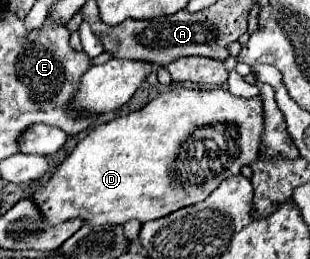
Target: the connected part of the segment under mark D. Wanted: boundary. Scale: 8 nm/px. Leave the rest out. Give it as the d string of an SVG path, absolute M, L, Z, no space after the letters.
M173 88L165 94L159 94L157 98L153 98L147 106L143 106L141 110L137 112L131 112L131 114L125 114L125 116L117 116L97 128L93 128L77 146L75 150L55 168L51 180L47 180L33 196L31 200L35 202L35 206L39 208L41 216L45 222L51 222L53 226L59 224L59 222L65 222L65 220L71 220L71 218L81 218L83 224L91 224L91 226L101 226L101 224L125 224L129 220L139 220L141 224L143 222L149 222L149 220L157 220L157 218L163 218L179 208L185 208L185 206L191 206L191 204L197 204L197 202L203 202L219 184L221 180L225 178L231 178L231 176L237 176L241 172L241 168L245 164L251 164L259 158L259 142L261 142L261 134L263 134L263 102L261 98L237 98L233 94L229 94L229 90L187 90L187 88Z

